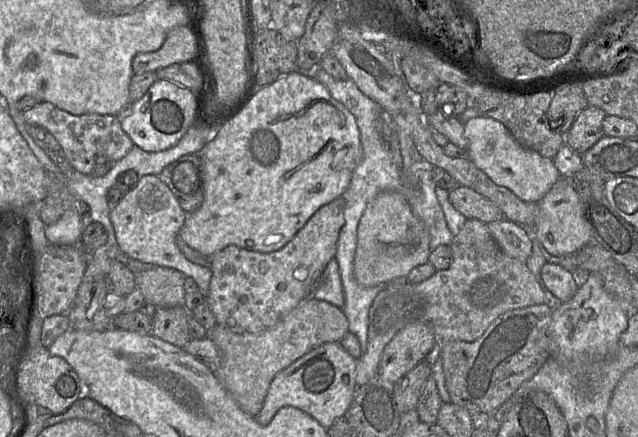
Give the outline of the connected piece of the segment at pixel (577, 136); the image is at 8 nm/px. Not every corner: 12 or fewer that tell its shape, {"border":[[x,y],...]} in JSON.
{"border":[[589,105],[564,135],[579,155],[604,136],[607,114]]}

